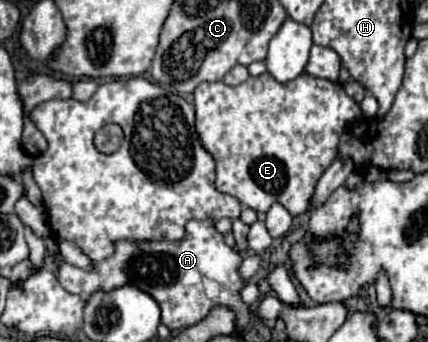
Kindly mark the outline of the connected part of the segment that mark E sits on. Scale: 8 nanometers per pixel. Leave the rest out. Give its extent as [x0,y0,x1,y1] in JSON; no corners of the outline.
[194,46,360,216]

